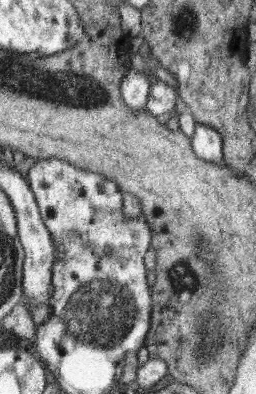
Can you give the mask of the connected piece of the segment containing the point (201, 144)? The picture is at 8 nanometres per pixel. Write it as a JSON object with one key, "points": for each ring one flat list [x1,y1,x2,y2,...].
{"points":[[197,124,191,138,196,156,206,164,223,162,224,142,222,134,211,125]]}

